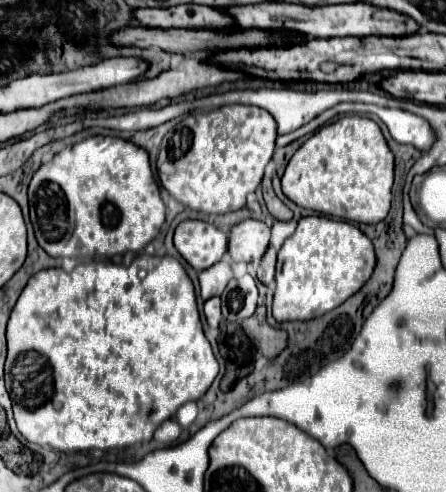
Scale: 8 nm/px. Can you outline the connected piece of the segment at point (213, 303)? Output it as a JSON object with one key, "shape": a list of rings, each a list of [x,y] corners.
{"shape":[[[213,296],[213,298],[209,298],[209,300],[205,302],[203,314],[205,314],[205,318],[207,318],[209,328],[219,327],[219,320],[221,320],[221,306],[219,306],[219,298],[217,298],[217,296]]]}

